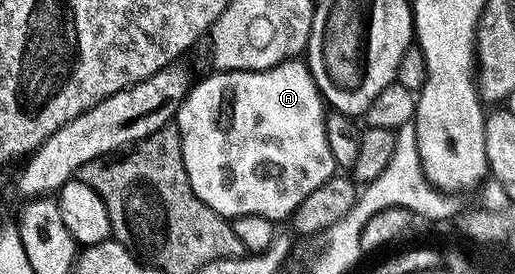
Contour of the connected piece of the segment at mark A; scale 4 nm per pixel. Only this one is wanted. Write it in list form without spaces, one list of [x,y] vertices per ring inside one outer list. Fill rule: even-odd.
[[[297,58],[287,59],[285,63],[277,63],[275,67],[270,67],[267,71],[223,71],[213,73],[207,79],[202,79],[191,86],[182,106],[177,111],[176,126],[182,134],[182,160],[184,169],[188,173],[188,181],[200,197],[203,208],[209,209],[215,216],[230,217],[242,215],[262,215],[264,218],[273,221],[290,217],[294,210],[313,190],[319,189],[330,178],[336,175],[336,164],[333,159],[332,150],[328,145],[328,133],[326,132],[327,104],[324,102],[321,93],[318,92],[317,85],[314,84],[314,78],[310,68],[305,62]],[[222,91],[230,91],[230,103],[222,104]],[[224,114],[232,115],[232,121],[224,125]]]

